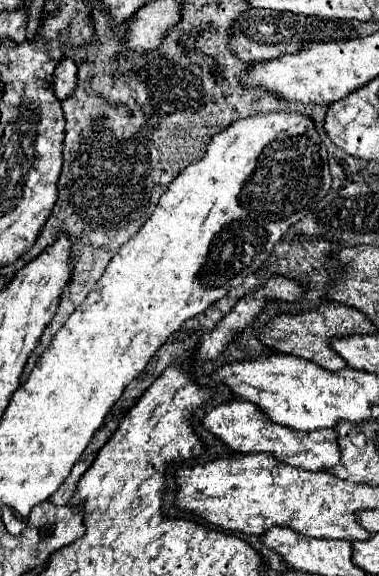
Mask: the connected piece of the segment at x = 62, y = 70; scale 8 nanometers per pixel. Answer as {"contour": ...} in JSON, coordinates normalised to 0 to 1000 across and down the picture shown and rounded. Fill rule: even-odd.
{"contour":[[[172,102],[172,109],[156,109],[150,120],[145,120],[145,130],[140,130],[140,158],[145,165],[166,175],[177,172],[177,165],[187,165],[187,155],[198,151],[203,144],[203,113],[193,102]]]}

